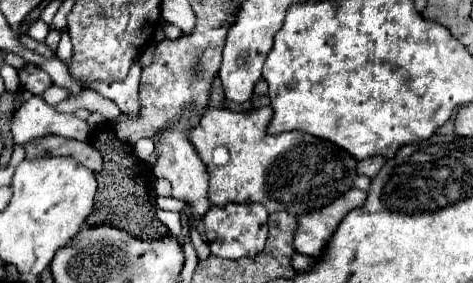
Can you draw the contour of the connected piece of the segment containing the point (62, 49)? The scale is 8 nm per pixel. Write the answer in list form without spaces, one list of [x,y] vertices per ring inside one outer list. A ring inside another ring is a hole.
[[[67,28],[61,32],[61,42],[57,46],[57,56],[63,62],[69,62],[71,60],[71,40],[69,40],[69,30]]]

